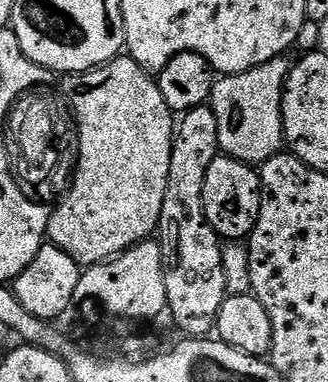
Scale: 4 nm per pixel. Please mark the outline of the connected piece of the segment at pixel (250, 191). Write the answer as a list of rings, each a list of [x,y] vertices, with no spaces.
[[[225,154],[215,156],[204,174],[202,205],[206,221],[222,240],[245,241],[256,226],[262,209],[262,177],[251,165]]]

